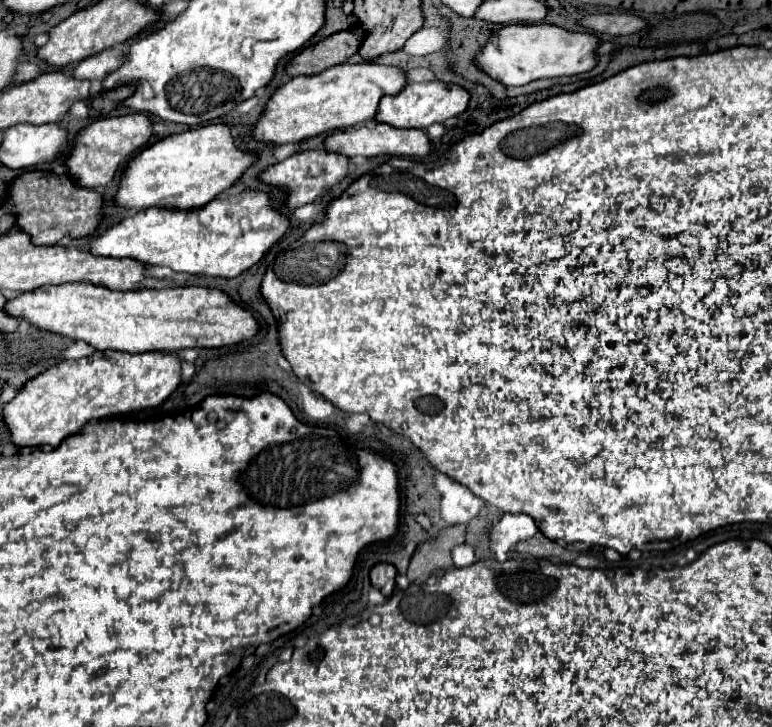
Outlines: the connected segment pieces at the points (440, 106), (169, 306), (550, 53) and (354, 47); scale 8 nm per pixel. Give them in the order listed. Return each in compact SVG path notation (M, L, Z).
M409 82L405 90L401 90L397 96L383 96L379 102L379 112L377 112L377 120L391 124L395 128L429 128L431 124L437 122L445 122L453 116L459 116L461 112L465 112L467 104L469 104L469 92L457 84L447 84L447 82Z
M89 282L41 286L13 298L5 306L7 314L27 318L39 330L57 332L71 340L83 340L95 350L125 350L129 354L183 348L223 348L235 346L259 334L255 316L235 304L225 292L215 288L185 286L161 290L117 292Z
M509 24L489 38L475 60L491 78L505 86L523 86L541 78L573 76L593 70L597 66L599 44L601 40L595 34L567 32L553 24Z
M361 26L337 32L317 42L315 46L307 46L305 50L301 50L287 64L287 72L291 76L311 76L327 70L329 66L345 64L353 54L359 52L363 40L365 40L365 30Z

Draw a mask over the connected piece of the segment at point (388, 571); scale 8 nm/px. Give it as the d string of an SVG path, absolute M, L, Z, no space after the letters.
M377 564L371 572L373 588L377 588L385 598L389 598L389 594L393 594L395 590L395 576L397 570L391 564Z

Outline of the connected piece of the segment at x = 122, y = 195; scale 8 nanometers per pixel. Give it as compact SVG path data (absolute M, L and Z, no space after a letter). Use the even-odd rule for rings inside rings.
M209 124L183 134L167 136L153 146L145 148L125 168L117 204L123 208L149 208L149 206L173 206L173 208L201 208L209 204L217 194L231 188L259 156L245 152L237 146L229 124Z

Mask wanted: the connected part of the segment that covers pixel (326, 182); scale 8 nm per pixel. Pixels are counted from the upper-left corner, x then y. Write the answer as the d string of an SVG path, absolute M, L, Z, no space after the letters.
M305 150L305 152L293 154L287 160L277 162L269 170L265 170L261 174L261 180L271 186L283 186L285 190L289 190L287 206L291 210L295 210L299 206L315 202L321 194L325 194L329 188L339 184L347 174L349 174L349 158L345 158L341 154L327 152L327 150Z

